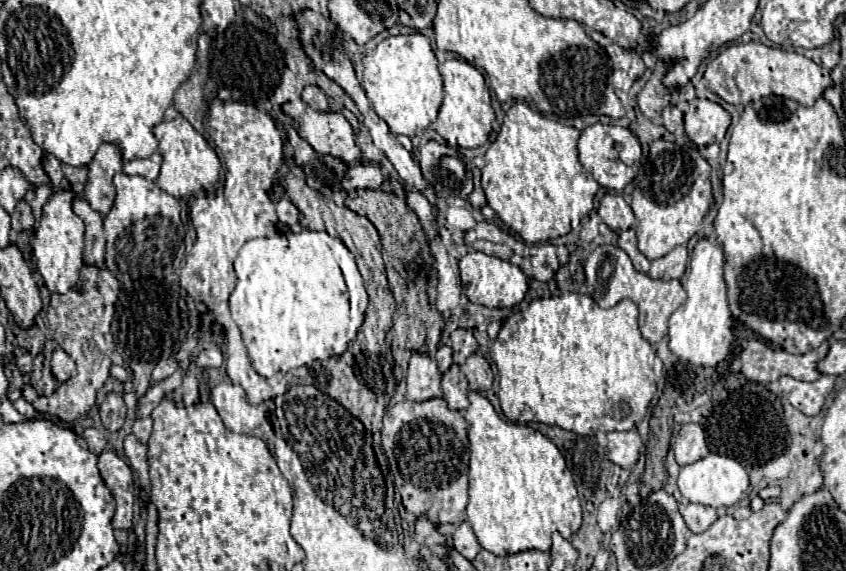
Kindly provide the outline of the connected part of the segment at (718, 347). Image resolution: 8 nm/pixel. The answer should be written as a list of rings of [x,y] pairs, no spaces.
[[[699,240],[693,258],[681,284],[687,292],[687,302],[675,310],[669,318],[669,350],[695,364],[695,366],[717,366],[723,362],[731,350],[733,342],[733,316],[727,306],[727,286],[723,280],[723,248],[717,244],[711,244],[709,240]]]

